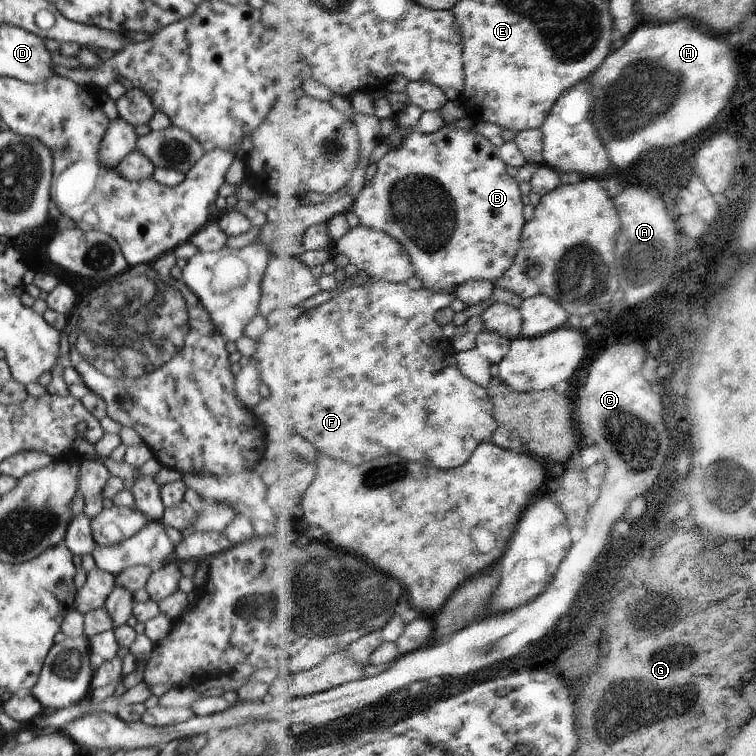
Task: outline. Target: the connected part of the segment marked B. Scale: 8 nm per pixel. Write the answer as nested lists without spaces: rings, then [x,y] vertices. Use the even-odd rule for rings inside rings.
[[[445,125],[439,131],[432,134],[424,132],[414,132],[410,134],[406,144],[398,150],[391,150],[385,157],[383,157],[377,164],[378,171],[370,184],[367,184],[359,193],[355,204],[352,206],[352,211],[356,214],[362,225],[369,226],[388,232],[394,236],[404,247],[410,252],[414,266],[416,266],[416,277],[424,284],[423,288],[429,290],[436,290],[436,292],[448,292],[448,294],[455,294],[462,284],[466,284],[470,280],[492,280],[498,283],[502,276],[514,266],[516,256],[520,253],[521,243],[523,240],[523,232],[526,227],[526,220],[524,219],[524,200],[522,200],[521,183],[518,178],[514,178],[508,174],[508,164],[502,158],[500,148],[492,144],[492,140],[488,140],[486,136],[474,132],[474,130],[464,130],[464,128],[450,128]]]

